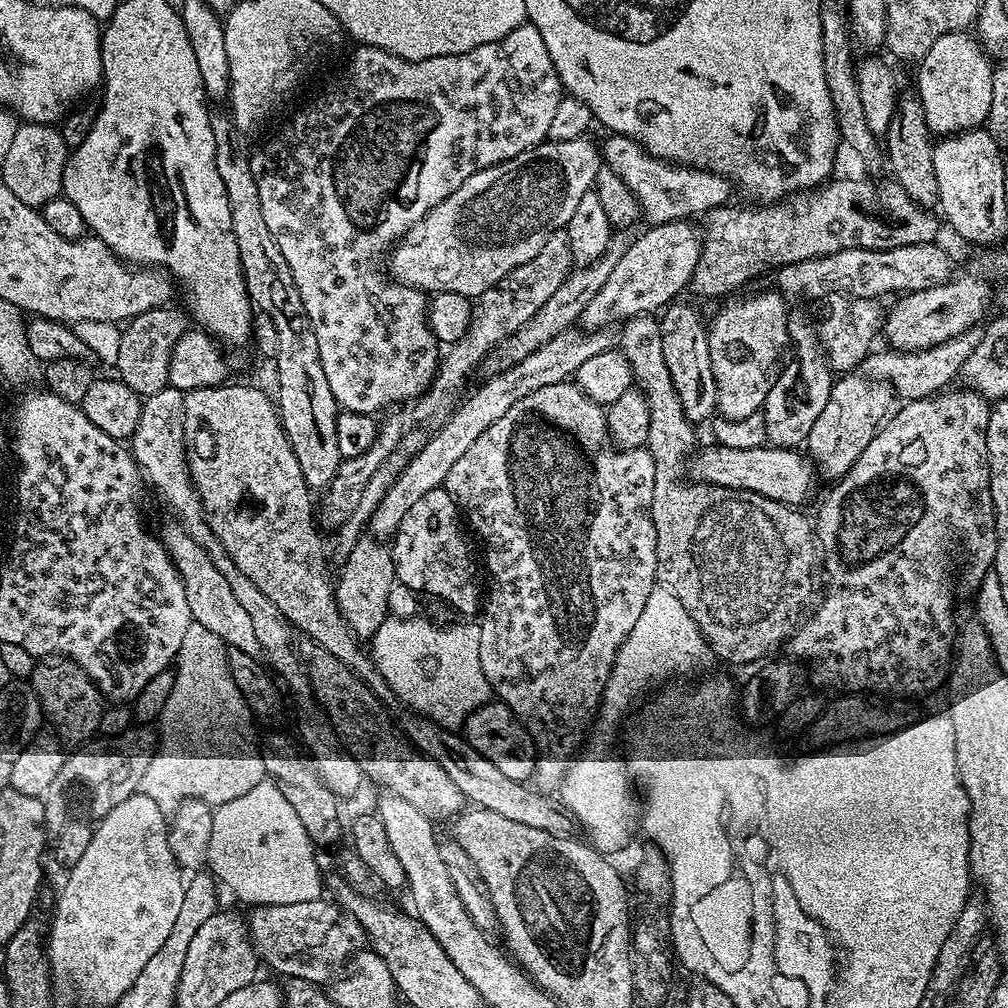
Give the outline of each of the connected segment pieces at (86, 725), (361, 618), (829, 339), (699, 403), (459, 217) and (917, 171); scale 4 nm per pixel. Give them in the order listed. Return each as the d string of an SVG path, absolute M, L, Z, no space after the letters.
M48 658L37 664L40 665L33 670L30 683L40 703L43 719L47 723L49 720L56 727L57 734L69 740L72 746L87 741L99 729L100 716L106 707L96 684L72 660Z
M364 534L354 550L350 550L350 554L343 557L342 564L344 569L340 572L340 581L337 579L334 584L338 610L342 618L346 618L355 636L364 642L371 641L378 626L382 626L382 622L390 615L387 602L390 588L397 582L392 549L387 543Z
M837 294L827 297L819 305L821 306L820 320L818 316L814 327L824 359L827 360L828 367L833 373L848 374L859 369L869 352L873 351L872 339L878 336L882 328L882 312L880 316L880 308L876 304L879 303L867 296Z
M680 303L667 305L659 317L662 355L666 358L666 370L670 370L670 382L678 394L678 402L682 402L682 414L686 414L691 424L700 426L703 420L711 421L716 412L716 387L714 370L710 370L708 328L706 320L690 305Z
M588 136L570 142L548 140L518 154L513 160L478 170L454 194L450 194L405 234L387 257L391 279L397 284L419 288L425 294L450 291L478 298L510 270L537 256L550 234L561 231L570 222L582 194L593 191L596 175L602 167L602 156Z
M901 95L896 101L896 112L892 115L892 121L886 133L886 141L888 140L888 164L892 167L890 172L891 179L898 182L898 186L902 186L902 190L906 190L906 194L910 194L910 198L921 208L929 210L935 209L940 202L938 194L938 177L934 174L934 158L932 157L932 146L934 136L928 131L928 123L926 122L926 114L922 110L922 102L919 95L912 96Z

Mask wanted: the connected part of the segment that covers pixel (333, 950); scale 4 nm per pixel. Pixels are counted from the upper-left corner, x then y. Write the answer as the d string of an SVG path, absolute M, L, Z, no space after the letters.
M329 900L255 905L246 921L257 957L274 971L281 972L281 977L293 976L311 984L327 985L336 976L335 972L344 963L345 967L366 944L360 923L339 903Z

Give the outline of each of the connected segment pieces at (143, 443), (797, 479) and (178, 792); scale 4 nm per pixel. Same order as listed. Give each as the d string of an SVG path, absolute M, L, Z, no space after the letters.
M168 385L162 390L143 399L141 403L139 426L130 441L130 451L137 467L152 482L153 486L166 498L167 502L176 512L177 521L183 525L192 538L208 554L211 560L222 572L226 582L230 584L230 590L238 604L245 609L246 614L253 623L254 636L258 639L263 655L268 656L272 662L273 671L284 681L285 687L297 696L296 702L304 712L317 711L318 704L312 695L312 684L306 673L305 665L299 658L296 649L296 636L292 625L281 614L274 602L262 593L262 590L242 574L234 562L225 552L217 538L209 529L209 524L204 520L204 508L201 506L200 496L196 492L195 485L187 470L187 447L184 442L184 395L177 388Z
M719 443L713 447L704 448L700 456L698 452L691 457L690 476L693 481L757 492L789 506L800 506L800 503L812 492L813 465L803 455L800 457L801 453L797 449L771 446L735 449Z
M194 622L182 638L182 646L174 661L174 673L173 690L158 719L160 749L149 755L139 791L154 798L154 802L158 802L165 810L174 809L181 800L201 800L215 806L234 802L234 798L242 798L246 790L252 790L266 778L266 760L263 755L260 757L256 753L248 737L250 713L243 694L238 686L234 686L234 678L230 678L224 641L218 638L218 634L210 634L206 626Z

